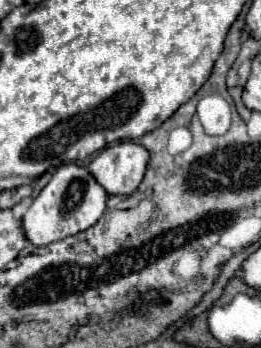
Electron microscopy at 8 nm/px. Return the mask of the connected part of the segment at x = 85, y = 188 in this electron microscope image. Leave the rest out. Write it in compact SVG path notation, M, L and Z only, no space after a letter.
M65 162L57 168L49 184L41 190L41 194L33 200L31 208L25 212L23 216L25 236L35 246L47 246L51 242L87 230L105 212L107 196L109 194L103 192L103 186L95 180L95 176L91 176L91 172L85 166L77 166L75 162Z

